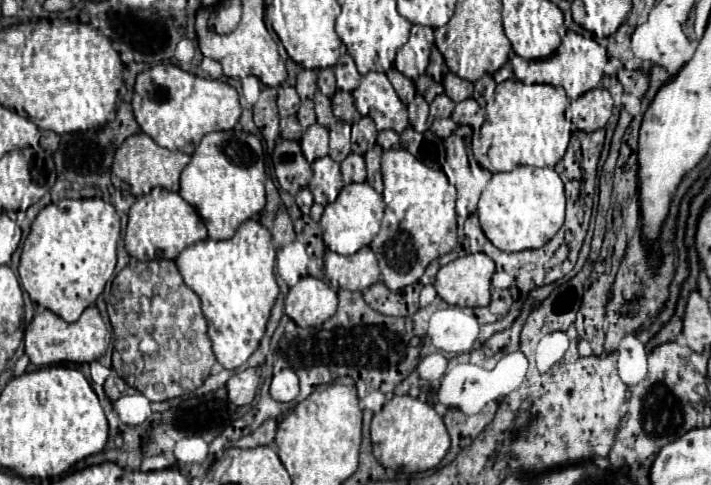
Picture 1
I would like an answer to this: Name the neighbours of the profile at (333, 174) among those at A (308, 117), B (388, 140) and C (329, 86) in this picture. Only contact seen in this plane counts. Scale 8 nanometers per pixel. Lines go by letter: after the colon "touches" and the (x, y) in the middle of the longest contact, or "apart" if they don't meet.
A: apart
B: apart
C: apart

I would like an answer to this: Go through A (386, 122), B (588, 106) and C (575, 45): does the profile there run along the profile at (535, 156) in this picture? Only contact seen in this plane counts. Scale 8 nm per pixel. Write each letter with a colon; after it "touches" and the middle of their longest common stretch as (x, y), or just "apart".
A: apart
B: touches (571, 122)
C: touches (544, 83)

